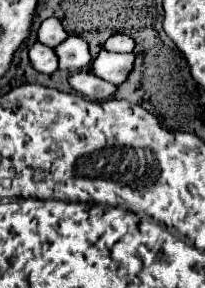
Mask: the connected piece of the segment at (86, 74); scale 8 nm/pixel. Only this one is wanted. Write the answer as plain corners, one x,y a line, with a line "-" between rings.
78,71
74,75
70,75
70,85
84,97
88,99
94,99
94,101
104,101
104,99
110,99
114,97
116,93
116,85
108,83
108,81
102,81
100,77
96,77
94,73
90,71

